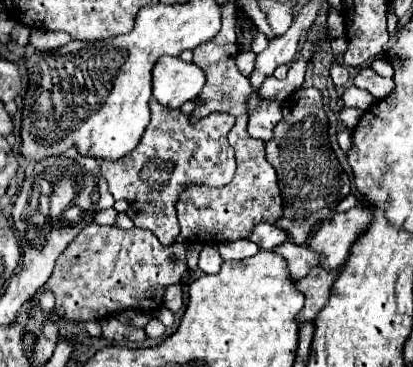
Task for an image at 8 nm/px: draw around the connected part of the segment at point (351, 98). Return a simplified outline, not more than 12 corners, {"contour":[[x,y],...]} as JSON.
{"contour":[[351,85],[343,93],[343,103],[367,111],[375,97]]}

